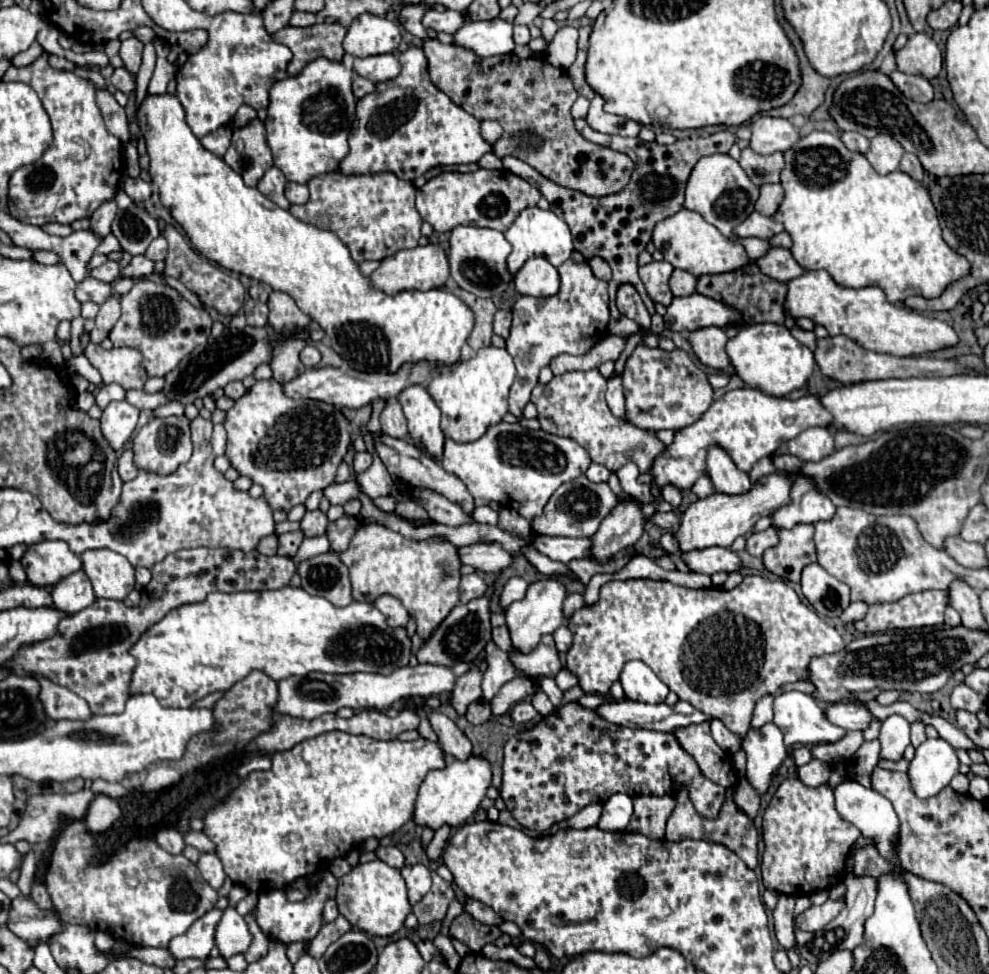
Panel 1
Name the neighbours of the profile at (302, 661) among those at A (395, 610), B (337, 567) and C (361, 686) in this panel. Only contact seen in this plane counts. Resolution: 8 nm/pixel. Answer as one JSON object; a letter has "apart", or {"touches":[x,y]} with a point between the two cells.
{"A":{"touches":[385,618]},"B":{"touches":[325,598]},"C":{"touches":[343,673]}}

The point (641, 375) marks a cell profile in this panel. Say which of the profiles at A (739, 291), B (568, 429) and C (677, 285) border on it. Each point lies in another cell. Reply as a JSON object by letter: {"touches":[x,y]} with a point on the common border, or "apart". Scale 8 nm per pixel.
{"A":"apart","B":{"touches":[638,427]},"C":"apart"}

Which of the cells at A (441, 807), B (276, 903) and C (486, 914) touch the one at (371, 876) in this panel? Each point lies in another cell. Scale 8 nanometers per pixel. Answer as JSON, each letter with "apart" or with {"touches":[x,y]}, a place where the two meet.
{"A":"apart","B":{"touches":[336,889]},"C":"apart"}

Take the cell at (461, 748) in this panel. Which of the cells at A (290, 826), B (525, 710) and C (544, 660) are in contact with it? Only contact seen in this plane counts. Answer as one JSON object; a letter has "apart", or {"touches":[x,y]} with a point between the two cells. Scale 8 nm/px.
{"A":{"touches":[442,749]},"B":"apart","C":"apart"}

